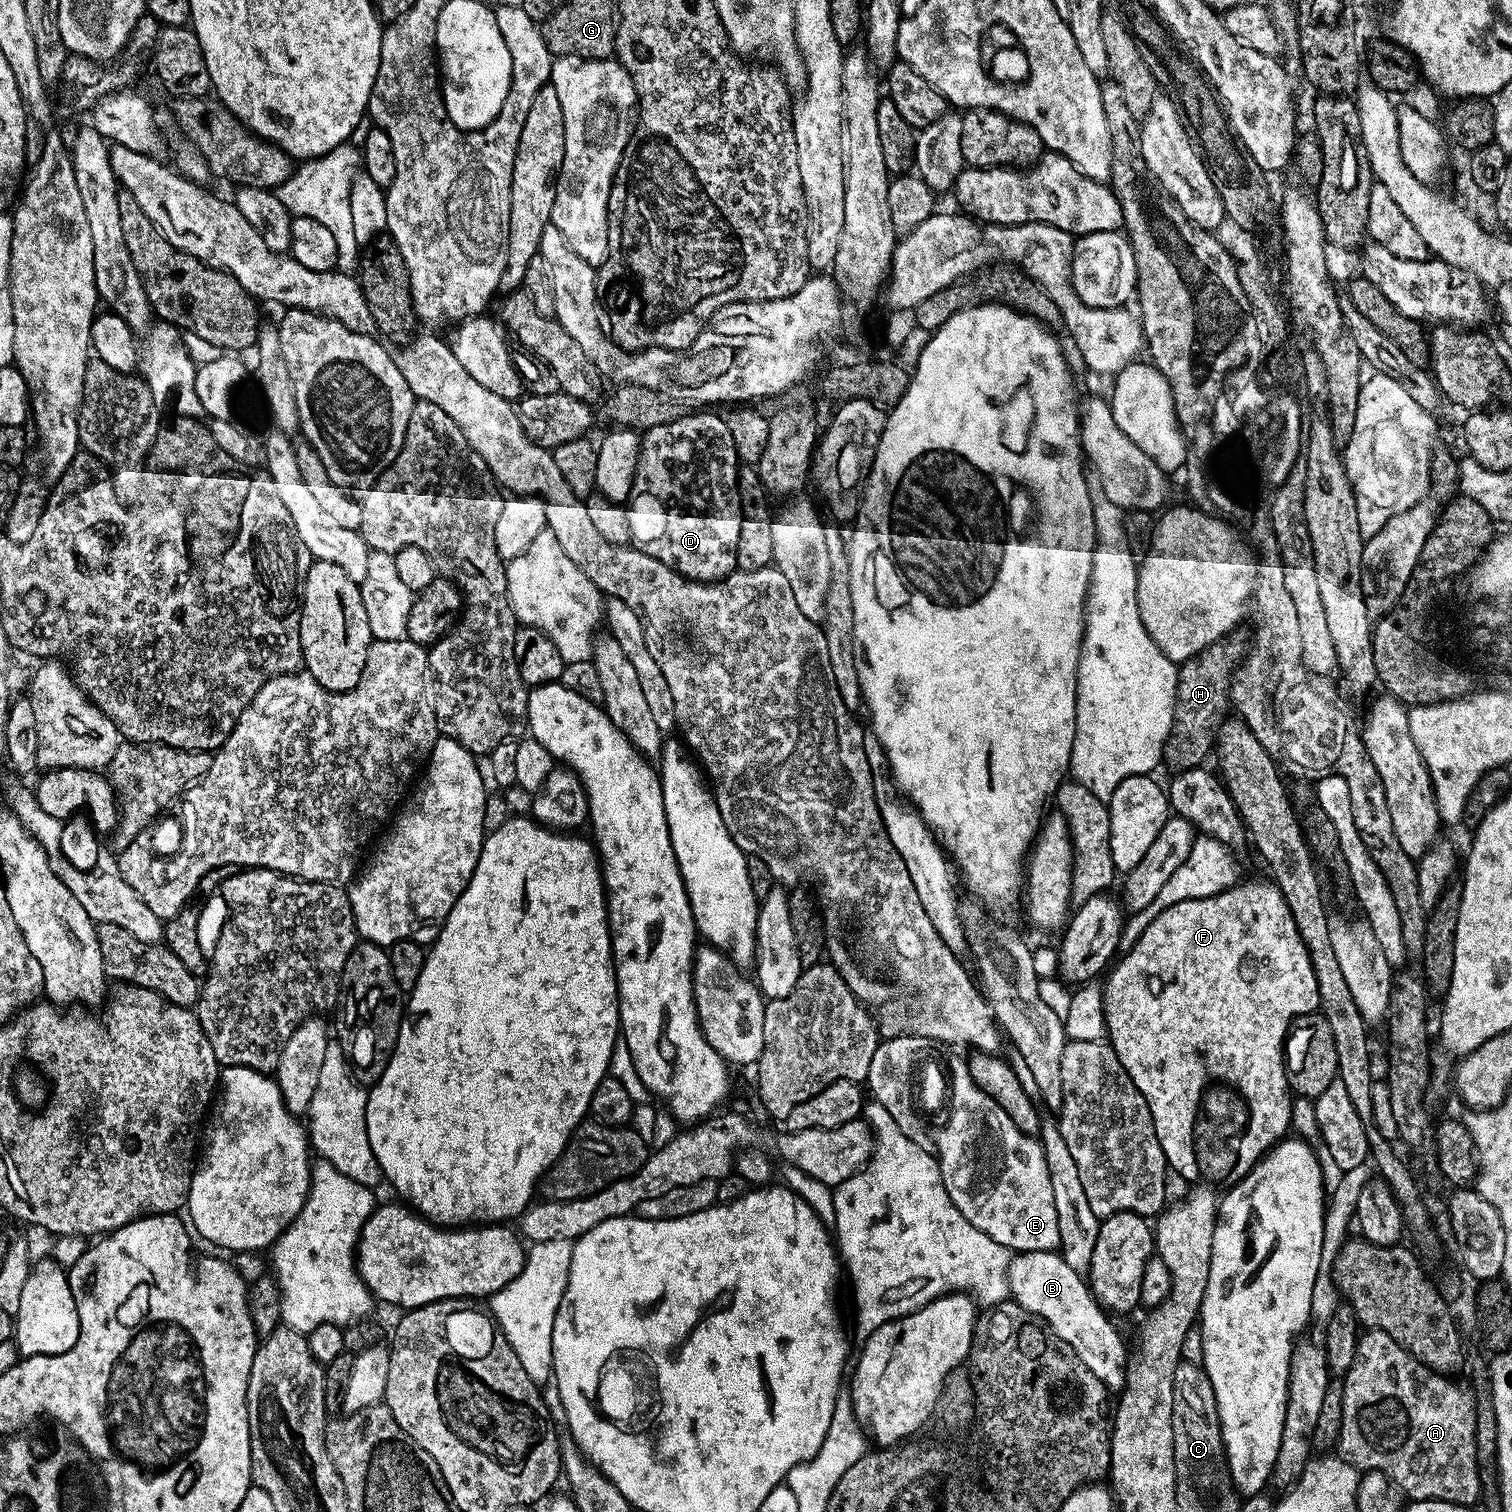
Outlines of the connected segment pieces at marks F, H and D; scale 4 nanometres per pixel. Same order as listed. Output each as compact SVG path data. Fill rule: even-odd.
M1248 880L1245 884L1237 882L1231 888L1226 888L1210 898L1194 898L1162 910L1162 914L1158 914L1158 918L1154 918L1154 922L1146 926L1146 930L1134 941L1132 947L1123 953L1124 957L1121 955L1111 965L1107 973L1108 981L1102 984L1104 1021L1108 1027L1107 1039L1118 1054L1126 1074L1130 1074L1134 1086L1144 1096L1148 1106L1154 1106L1156 1112L1170 1112L1170 1108L1172 1112L1190 1112L1190 1108L1195 1110L1194 1142L1199 1148L1199 1157L1204 1160L1212 1157L1213 1164L1218 1166L1216 1168L1208 1164L1201 1165L1200 1180L1214 1186L1237 1184L1241 1176L1245 1176L1272 1147L1289 1135L1293 1097L1290 1095L1288 1079L1284 1073L1284 1037L1288 1035L1293 1020L1315 1012L1320 1007L1318 982L1310 954L1299 937L1298 927L1287 908L1286 899L1276 884L1264 880Z
M1233 630L1224 639L1206 646L1198 654L1194 654L1189 660L1179 661L1176 669L1176 705L1174 706L1174 718L1172 729L1168 735L1168 741L1164 747L1165 765L1172 767L1173 773L1185 772L1187 768L1199 768L1205 763L1204 759L1214 748L1214 733L1221 721L1229 715L1230 697L1228 691L1232 685L1232 674L1236 671L1236 665L1244 661L1250 647L1249 633Z
M692 410L689 414L680 415L674 422L666 422L662 426L654 426L643 433L640 441L640 467L632 483L632 494L626 501L626 507L630 514L630 534L632 544L640 551L650 554L650 558L658 558L666 566L670 566L687 580L701 582L715 582L723 580L725 576L737 571L736 547L740 537L740 491L736 488L738 475L738 461L736 459L736 447L734 438L730 438L727 419L723 415L715 416L712 410Z

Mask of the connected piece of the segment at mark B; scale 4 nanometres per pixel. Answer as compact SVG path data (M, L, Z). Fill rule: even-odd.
M1059 1251L1021 1252L1013 1255L1008 1267L1008 1281L1011 1299L1060 1333L1063 1340L1076 1351L1078 1358L1082 1358L1089 1370L1104 1383L1105 1388L1123 1389L1126 1371L1124 1340L1108 1321L1109 1313L1092 1295L1085 1277L1070 1270Z

